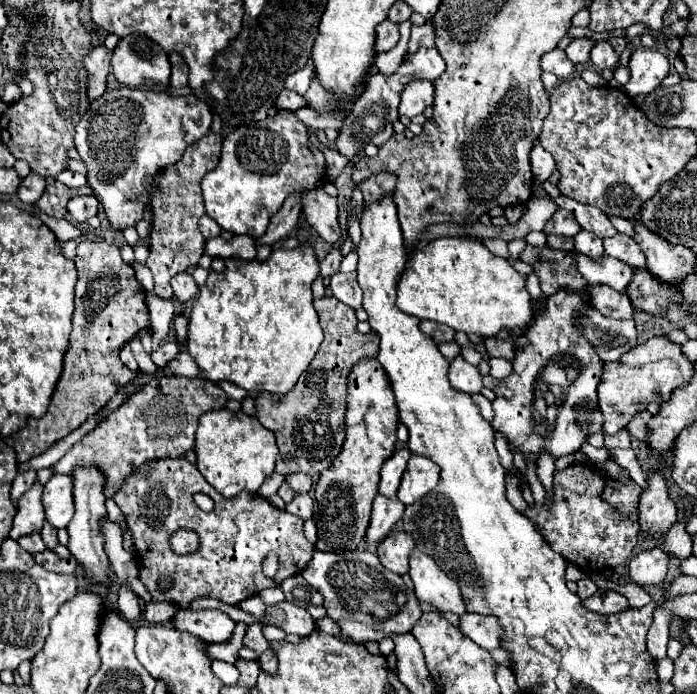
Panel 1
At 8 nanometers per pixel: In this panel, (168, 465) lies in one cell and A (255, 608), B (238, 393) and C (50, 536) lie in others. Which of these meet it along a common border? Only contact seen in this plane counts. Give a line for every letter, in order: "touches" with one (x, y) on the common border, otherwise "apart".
A: touches (247, 597)
B: apart
C: apart

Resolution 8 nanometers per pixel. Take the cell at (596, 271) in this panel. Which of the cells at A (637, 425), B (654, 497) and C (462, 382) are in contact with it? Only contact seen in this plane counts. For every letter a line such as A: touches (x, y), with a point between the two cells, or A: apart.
A: apart
B: apart
C: apart

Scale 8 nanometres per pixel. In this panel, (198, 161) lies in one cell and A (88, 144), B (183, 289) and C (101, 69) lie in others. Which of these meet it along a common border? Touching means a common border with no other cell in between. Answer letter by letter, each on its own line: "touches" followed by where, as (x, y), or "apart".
A: touches (172, 164)
B: touches (171, 285)
C: apart

